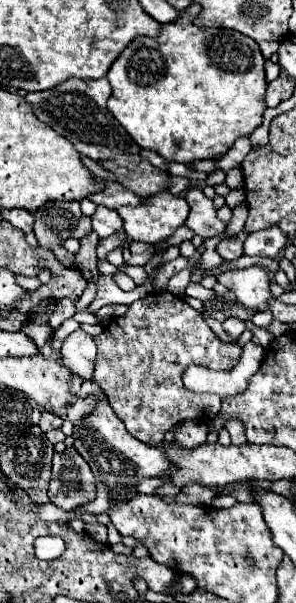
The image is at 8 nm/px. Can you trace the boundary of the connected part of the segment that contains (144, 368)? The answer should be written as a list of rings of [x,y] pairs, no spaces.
[[[168,291],[150,293],[134,301],[128,311],[112,319],[94,341],[98,347],[94,381],[100,383],[108,395],[114,413],[124,421],[128,433],[148,445],[162,443],[166,431],[182,421],[194,419],[208,423],[218,415],[218,395],[196,395],[182,385],[182,373],[190,363],[230,369],[242,353],[240,345],[222,343],[196,309]]]

